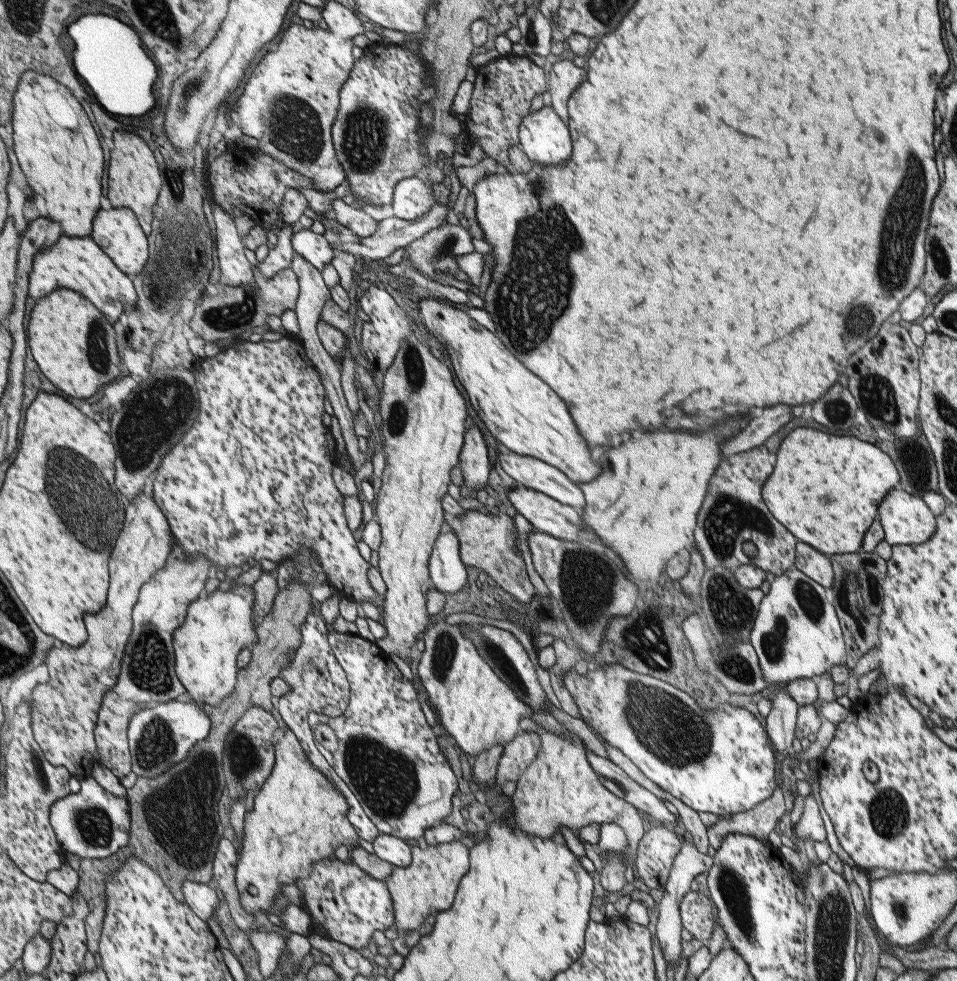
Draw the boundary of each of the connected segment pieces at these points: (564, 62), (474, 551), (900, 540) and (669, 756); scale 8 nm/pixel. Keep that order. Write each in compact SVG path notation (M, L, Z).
M560 58L550 70L548 92L552 97L552 106L565 122L569 120L568 99L586 79L587 71L584 70L584 67L580 68L574 65L574 61L569 59Z
M466 511L462 516L452 516L447 514L445 522L450 527L450 530L458 537L459 554L461 562L466 566L476 566L481 568L488 575L503 587L510 594L513 594L517 600L528 604L535 595L536 590L526 573L525 564L521 554L516 554L516 550L508 548L504 536L506 536L506 526L500 522L496 524L496 530L492 528L484 528L483 514L478 511Z
M892 490L888 492L888 497L884 500L884 504L880 504L880 522L884 528L884 541L892 547L896 545L912 545L923 544L931 539L935 534L936 518L928 508L928 504L924 504L923 498L913 496L904 492L904 490Z
M621 664L600 666L602 668L592 666L584 675L571 668L564 673L564 686L573 696L581 718L591 724L602 740L627 756L654 784L697 812L712 812L720 818L746 812L771 798L776 791L774 750L764 726L748 709L723 702L724 706L718 706L718 710L704 710L696 700L682 692L683 689L666 684L667 681L636 674Z

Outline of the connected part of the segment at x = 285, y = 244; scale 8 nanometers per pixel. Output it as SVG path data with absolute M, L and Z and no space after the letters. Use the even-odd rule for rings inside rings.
M281 225L281 230L277 236L277 245L273 249L269 249L268 257L256 267L257 270L265 274L266 280L278 276L280 271L285 268L293 268L297 255L292 243L293 235L290 225Z

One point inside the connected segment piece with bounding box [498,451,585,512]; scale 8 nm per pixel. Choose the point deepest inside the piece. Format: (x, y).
(529, 471)

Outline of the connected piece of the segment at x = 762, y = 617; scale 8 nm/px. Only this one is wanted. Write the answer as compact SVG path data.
M795 567L770 577L770 583L770 591L761 600L749 640L757 652L759 666L767 684L786 684L800 678L813 678L829 672L837 664L847 664L844 635L834 605L826 598L828 590Z

